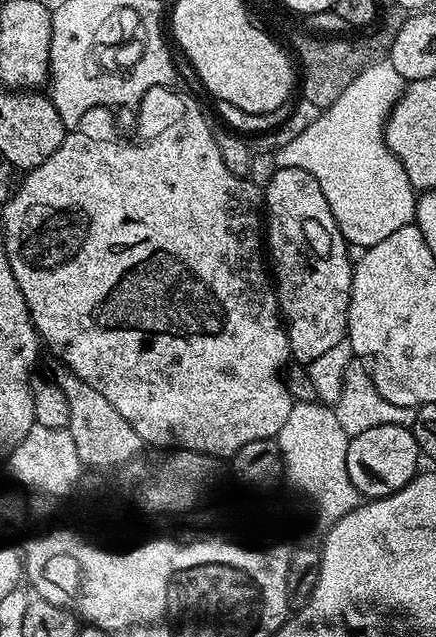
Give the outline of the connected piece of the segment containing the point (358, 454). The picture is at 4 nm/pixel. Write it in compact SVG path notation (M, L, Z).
M378 424L376 428L368 428L368 432L360 432L351 437L346 457L348 480L352 480L363 499L383 498L392 492L400 492L400 488L414 479L420 470L418 458L420 451L416 436L409 425Z

